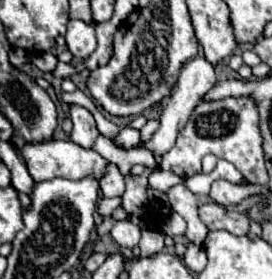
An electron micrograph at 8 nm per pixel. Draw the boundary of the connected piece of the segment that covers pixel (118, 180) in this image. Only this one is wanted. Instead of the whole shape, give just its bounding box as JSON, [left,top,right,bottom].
[101,165,125,197]

